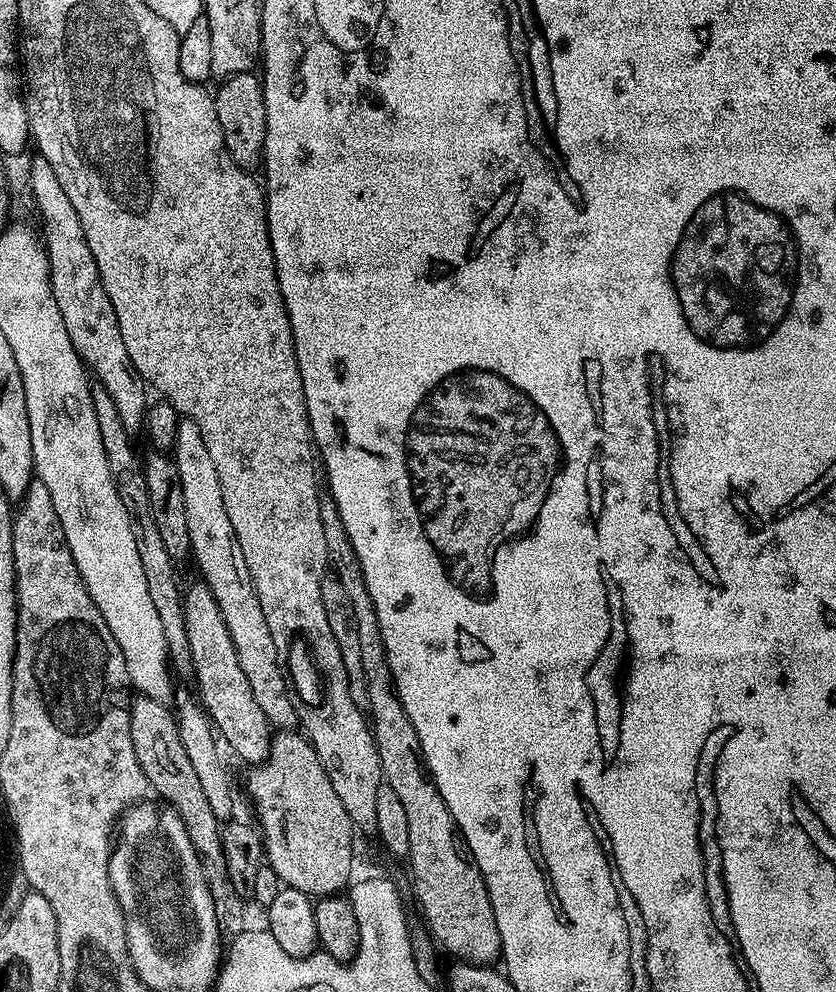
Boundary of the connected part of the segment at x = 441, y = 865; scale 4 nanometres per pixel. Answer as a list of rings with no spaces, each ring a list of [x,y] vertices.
[[[330,494],[321,495],[320,513],[322,514],[322,530],[326,534],[329,565],[334,566],[334,574],[338,578],[338,582],[342,582],[346,594],[350,594],[351,604],[354,605],[354,626],[358,626],[358,642],[362,646],[362,668],[368,690],[370,727],[373,736],[376,737],[376,749],[380,765],[384,768],[384,779],[394,790],[394,794],[398,794],[398,798],[406,810],[406,819],[410,830],[410,850],[406,857],[406,863],[412,867],[412,888],[416,891],[416,900],[420,903],[421,910],[424,911],[424,920],[428,923],[429,930],[432,931],[431,939],[441,949],[444,947],[450,955],[456,956],[452,958],[465,964],[491,965],[492,959],[500,956],[500,935],[498,934],[498,922],[494,922],[494,906],[490,906],[490,894],[486,890],[486,882],[482,878],[474,858],[468,853],[468,847],[464,841],[464,835],[460,832],[460,827],[454,822],[446,802],[442,802],[442,794],[438,794],[438,786],[432,781],[427,768],[424,767],[423,759],[418,755],[420,751],[418,734],[414,730],[414,722],[410,722],[402,702],[396,696],[395,688],[392,687],[392,675],[388,659],[384,657],[384,643],[374,610],[374,602],[364,585],[364,575],[362,566],[358,562],[358,554],[354,554],[354,546],[350,546],[350,538],[342,526],[342,514],[338,514],[338,506]]]

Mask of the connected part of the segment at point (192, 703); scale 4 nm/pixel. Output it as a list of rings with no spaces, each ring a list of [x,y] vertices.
[[[177,687],[172,695],[172,708],[178,726],[178,738],[182,742],[183,749],[187,751],[187,757],[191,759],[191,765],[194,766],[195,774],[199,777],[199,784],[202,785],[206,798],[209,799],[209,805],[213,807],[214,816],[222,822],[228,822],[233,819],[234,812],[232,776],[228,773],[227,766],[224,765],[224,756],[220,753],[222,744],[208,713],[200,700],[191,691],[189,692]]]

